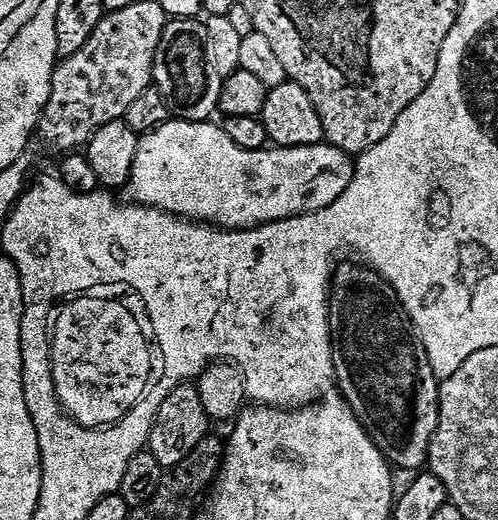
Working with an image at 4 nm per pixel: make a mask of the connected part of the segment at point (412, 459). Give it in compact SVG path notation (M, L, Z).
M338 264L331 278L329 326L334 348L335 385L390 466L421 471L428 466L431 439L435 439L439 427L439 374L431 367L397 292L378 273L364 264L356 264Z

